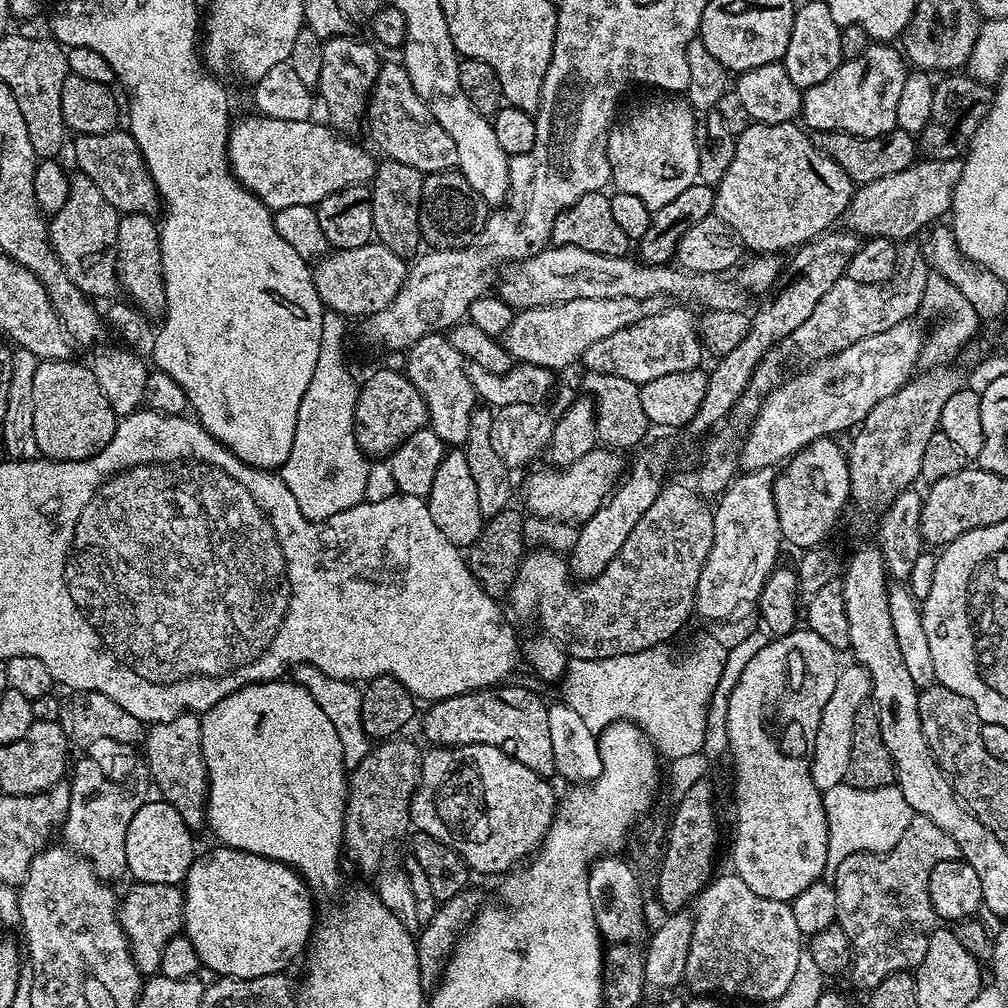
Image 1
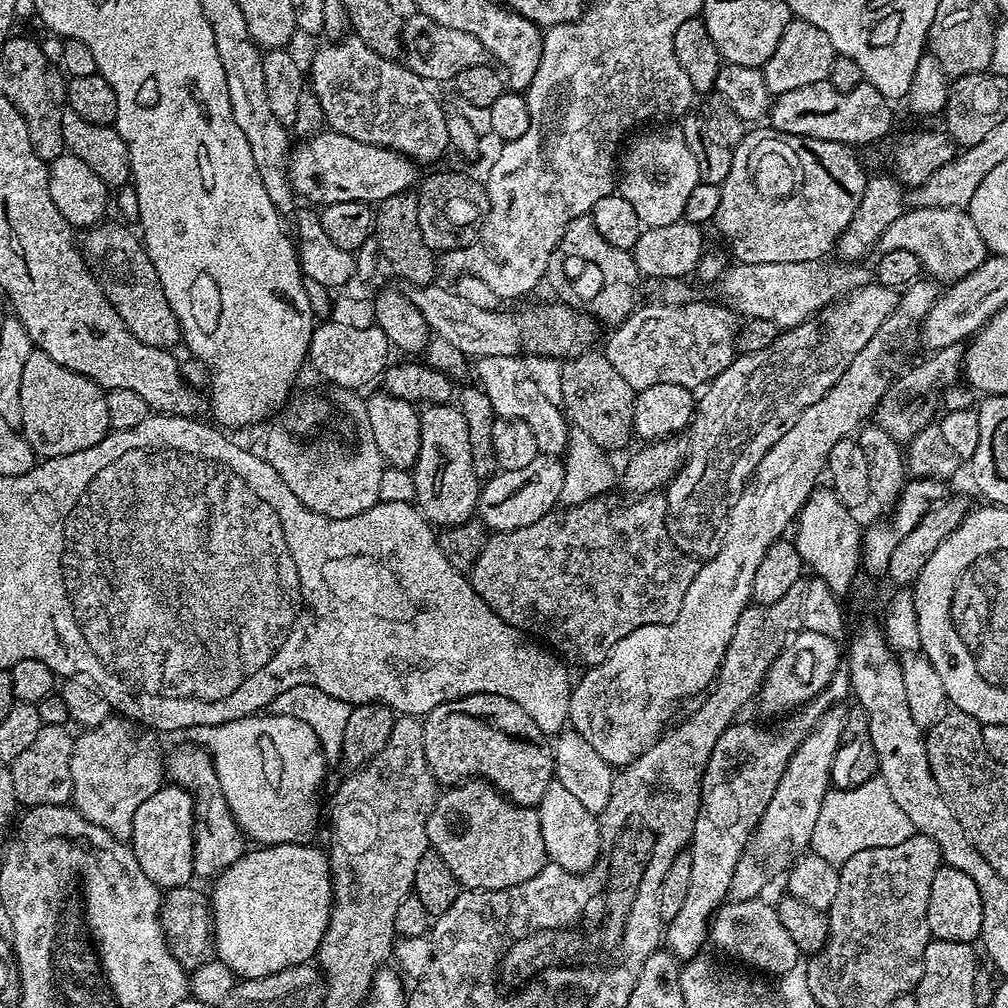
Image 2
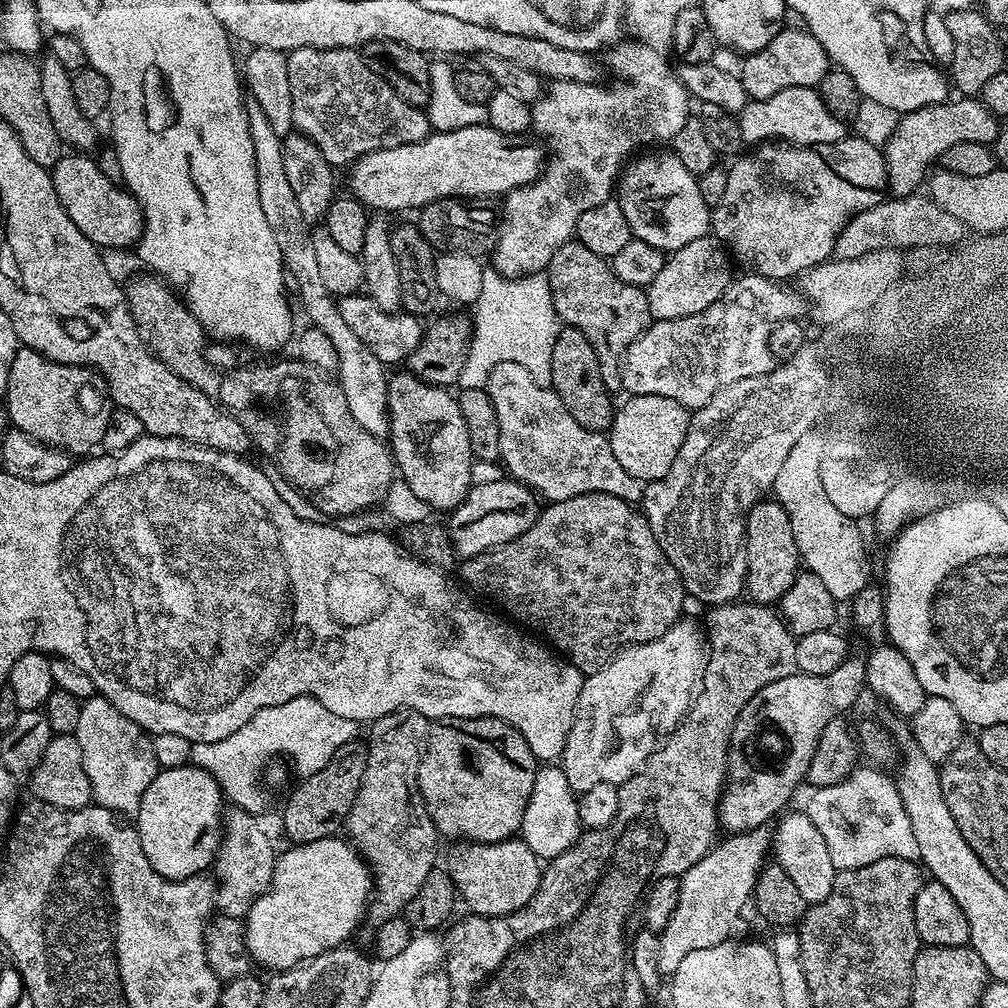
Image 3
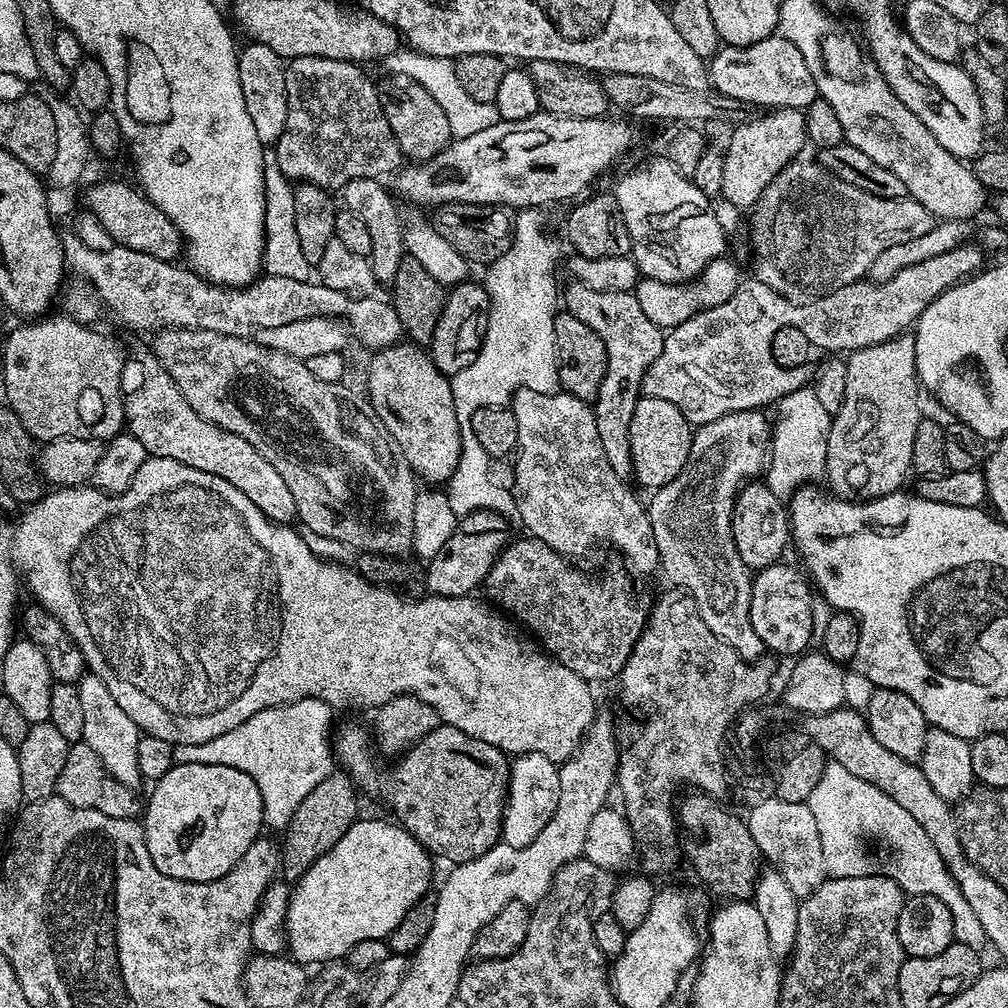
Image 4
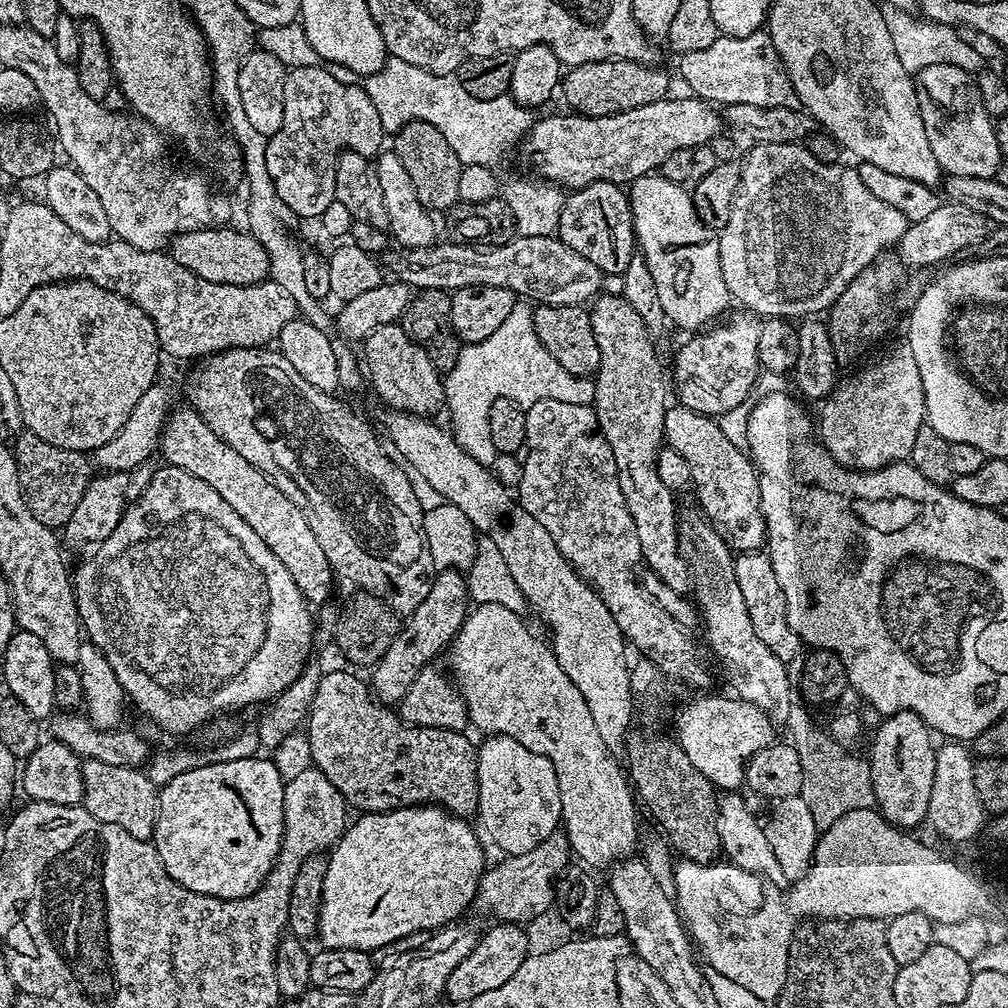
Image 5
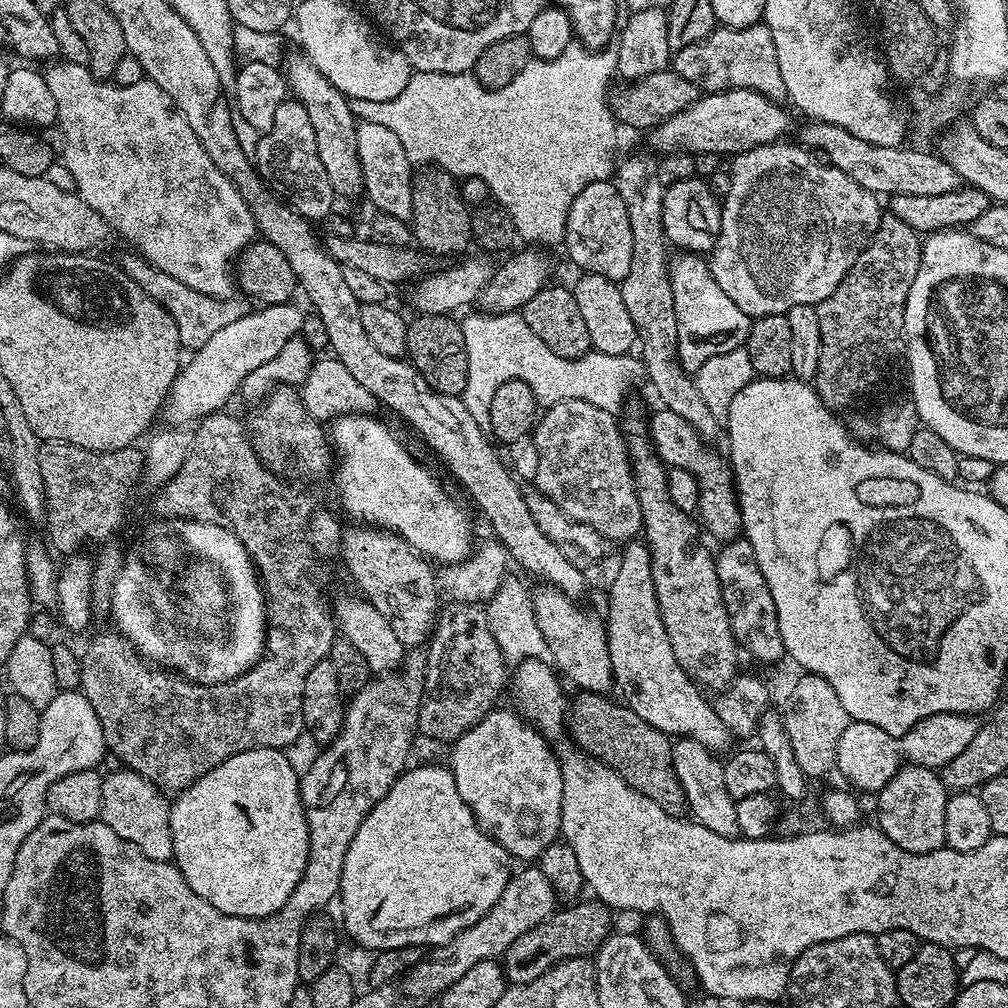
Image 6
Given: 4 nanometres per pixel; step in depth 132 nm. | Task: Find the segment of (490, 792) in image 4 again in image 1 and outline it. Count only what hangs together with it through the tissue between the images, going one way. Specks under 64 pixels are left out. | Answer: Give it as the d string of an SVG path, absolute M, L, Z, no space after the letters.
M493 686L479 688L476 692L463 692L445 700L437 700L427 705L428 713L424 716L424 736L432 746L451 746L454 744L489 744L498 746L506 754L510 754L522 766L528 766L538 775L545 778L555 773L553 743L550 742L549 705L543 703L528 688L504 688L508 686Z

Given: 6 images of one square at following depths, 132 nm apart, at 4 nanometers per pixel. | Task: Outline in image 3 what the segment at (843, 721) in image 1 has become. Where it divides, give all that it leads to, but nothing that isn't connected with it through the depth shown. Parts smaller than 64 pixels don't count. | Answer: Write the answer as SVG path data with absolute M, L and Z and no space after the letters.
M752 828L748 832L732 834L724 839L679 877L678 906L668 925L659 933L661 973L675 972L686 954L718 946L718 942L729 939L733 935L732 927L735 926L740 911L747 904L749 907L753 899L756 880L770 856L769 829Z

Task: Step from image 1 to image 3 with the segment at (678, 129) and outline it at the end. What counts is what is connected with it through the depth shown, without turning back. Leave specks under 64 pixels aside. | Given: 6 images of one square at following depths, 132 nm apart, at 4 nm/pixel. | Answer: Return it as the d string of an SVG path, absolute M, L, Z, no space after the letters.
M671 151L633 159L618 177L618 203L635 239L671 254L688 242L709 235L712 222L710 205L702 198L700 181Z

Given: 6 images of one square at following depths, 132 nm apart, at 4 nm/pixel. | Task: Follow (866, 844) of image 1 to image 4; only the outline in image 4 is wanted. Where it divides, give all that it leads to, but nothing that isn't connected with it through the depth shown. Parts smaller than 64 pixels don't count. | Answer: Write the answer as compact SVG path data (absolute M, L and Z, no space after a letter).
M829 762L806 803L818 825L818 838L822 838L824 870L829 877L854 878L869 875L864 839L869 836L872 840L881 840L892 851L891 871L904 893L908 896L933 896L945 904L954 922L955 943L970 946L970 950L979 953L989 947L982 922L978 922L970 902L962 898L962 890L958 890L958 882L954 882L946 862L942 862L938 850L934 850L934 842L926 838L926 830L922 830L920 823L907 810L902 810L902 806L898 806L890 794L882 794L878 786L870 786L870 782L850 774L846 766Z

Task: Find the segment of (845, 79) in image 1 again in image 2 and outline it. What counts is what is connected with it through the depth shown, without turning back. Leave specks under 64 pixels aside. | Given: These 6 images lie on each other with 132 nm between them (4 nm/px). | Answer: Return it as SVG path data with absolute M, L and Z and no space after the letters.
M823 80L810 86L798 86L798 90L786 90L786 94L775 97L770 109L770 124L777 132L857 146L872 144L891 130L892 108L889 100L872 84L865 82L849 92L839 92Z

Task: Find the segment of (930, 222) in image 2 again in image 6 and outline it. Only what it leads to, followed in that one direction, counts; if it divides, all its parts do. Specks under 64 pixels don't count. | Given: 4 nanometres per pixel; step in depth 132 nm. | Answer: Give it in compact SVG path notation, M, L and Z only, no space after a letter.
M788 142L758 146L754 150L746 150L731 157L732 177L728 180L728 193L723 193L722 196L720 233L717 234L716 244L710 253L710 267L714 282L718 282L718 286L722 286L726 298L730 298L730 302L734 302L734 306L738 306L746 315L753 318L770 314L783 316L794 306L806 306L807 304L815 306L821 304L826 298L830 298L830 294L834 294L834 290L838 290L838 282L842 282L842 278L846 278L850 266L854 266L858 254L862 254L862 250L868 245L872 235L878 231L878 222L882 215L880 204L876 201L879 200L877 193L858 186L858 182L854 182L854 178L842 174L842 170L821 162L813 153L795 143L792 143L793 145L784 143Z

